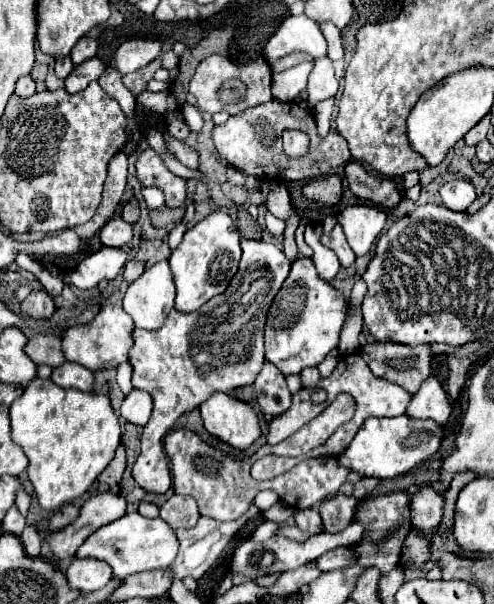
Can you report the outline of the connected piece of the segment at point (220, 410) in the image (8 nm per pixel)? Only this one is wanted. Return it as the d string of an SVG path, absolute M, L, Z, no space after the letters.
M213 393L199 411L209 435L235 449L245 451L261 435L259 417L253 407L225 393Z

